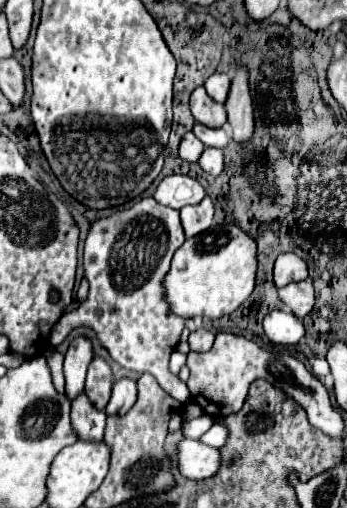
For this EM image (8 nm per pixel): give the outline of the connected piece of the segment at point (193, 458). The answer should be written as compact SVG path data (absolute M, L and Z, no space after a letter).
M183 439L177 443L175 459L177 471L185 479L207 479L217 473L219 449L207 447L193 439Z

